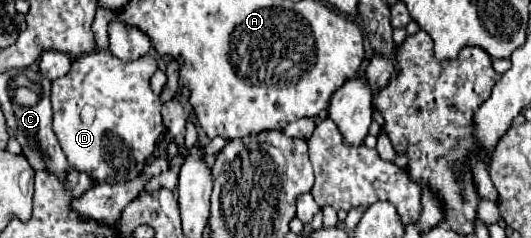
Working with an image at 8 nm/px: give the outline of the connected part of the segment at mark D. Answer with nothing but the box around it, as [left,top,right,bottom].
[51,52,163,184]

